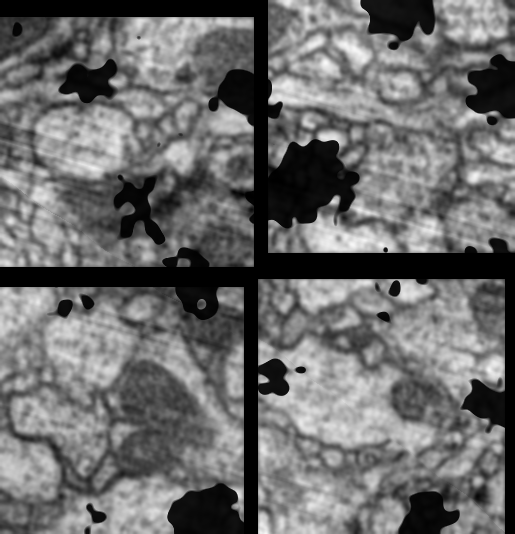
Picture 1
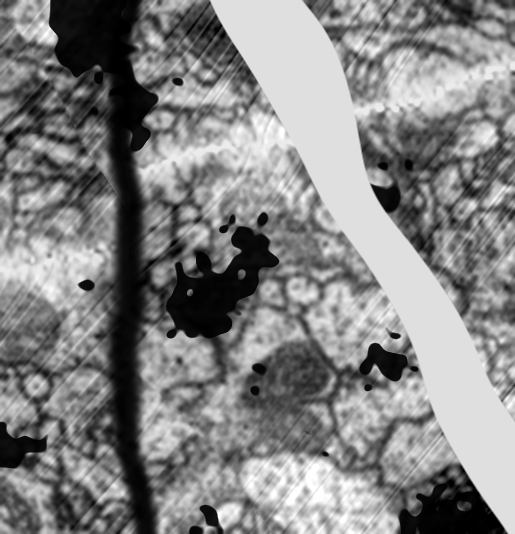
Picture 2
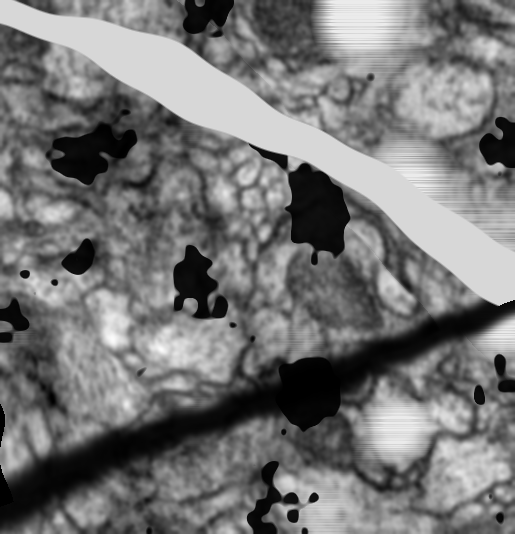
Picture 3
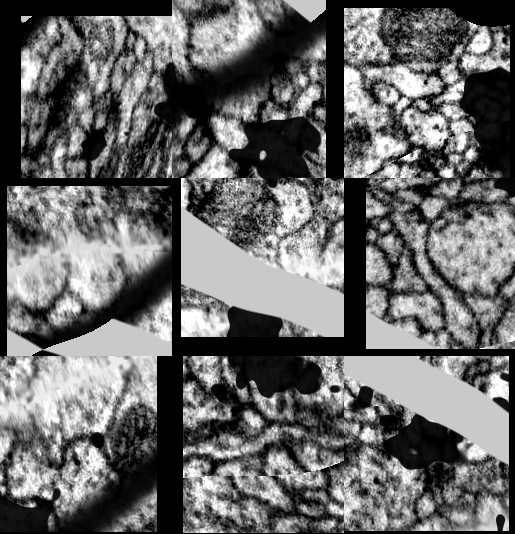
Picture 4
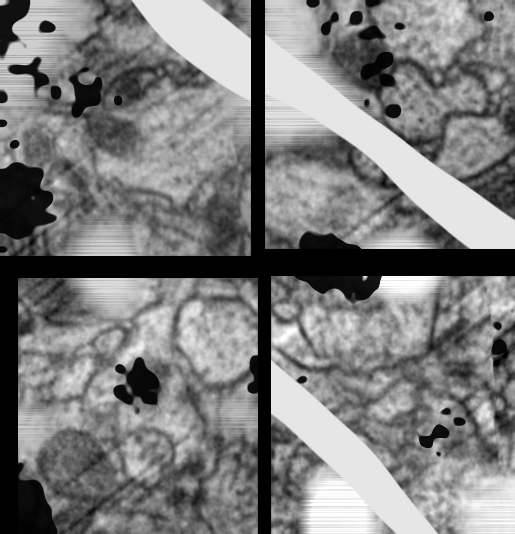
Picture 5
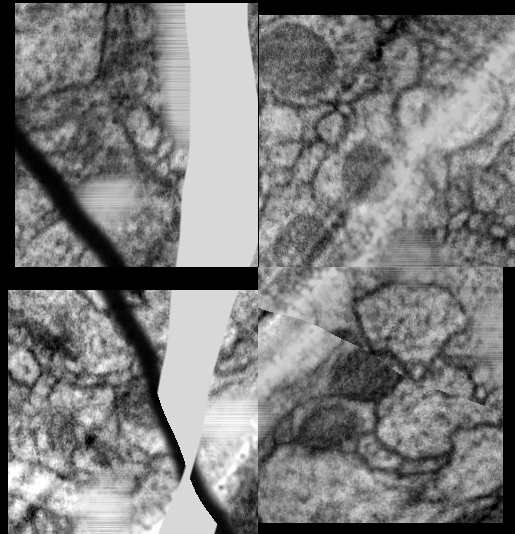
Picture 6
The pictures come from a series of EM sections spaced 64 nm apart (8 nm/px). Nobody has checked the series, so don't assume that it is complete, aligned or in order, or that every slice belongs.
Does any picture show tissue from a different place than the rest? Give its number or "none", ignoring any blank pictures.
none

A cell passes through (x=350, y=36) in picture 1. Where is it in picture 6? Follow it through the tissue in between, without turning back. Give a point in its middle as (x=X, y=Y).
(x=143, y=23)

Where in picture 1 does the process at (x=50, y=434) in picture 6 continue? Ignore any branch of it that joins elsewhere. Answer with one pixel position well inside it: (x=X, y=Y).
(x=455, y=369)

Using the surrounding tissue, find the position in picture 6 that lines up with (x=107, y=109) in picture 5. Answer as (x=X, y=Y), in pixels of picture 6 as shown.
(x=136, y=376)

